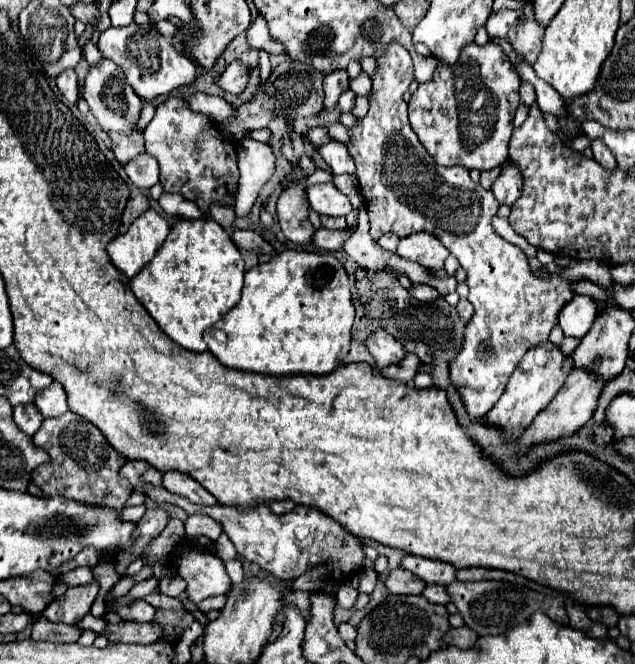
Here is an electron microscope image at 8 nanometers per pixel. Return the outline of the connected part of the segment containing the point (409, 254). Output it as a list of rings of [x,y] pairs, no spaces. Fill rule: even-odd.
[[[415,233],[399,241],[397,255],[409,261],[417,261],[429,271],[443,269],[443,261],[447,259],[447,247],[437,239],[437,235],[429,233]]]

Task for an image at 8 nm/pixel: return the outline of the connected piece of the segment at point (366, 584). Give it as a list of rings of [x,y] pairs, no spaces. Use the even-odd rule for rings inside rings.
[[[365,568],[359,573],[359,592],[371,594],[377,584],[378,574],[374,569]]]

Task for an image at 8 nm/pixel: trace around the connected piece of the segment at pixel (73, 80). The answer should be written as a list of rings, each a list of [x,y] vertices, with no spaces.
[[[67,69],[63,73],[57,75],[57,87],[59,91],[63,93],[63,97],[69,101],[69,103],[77,103],[77,91],[79,91],[79,85],[77,85],[77,75],[73,69]]]

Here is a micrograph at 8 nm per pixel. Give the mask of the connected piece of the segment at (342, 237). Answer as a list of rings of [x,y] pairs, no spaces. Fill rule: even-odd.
[[[319,229],[313,233],[313,239],[311,243],[317,247],[317,249],[323,249],[323,251],[337,251],[343,247],[343,243],[349,239],[349,229],[343,229],[343,231],[329,231],[329,229]]]

